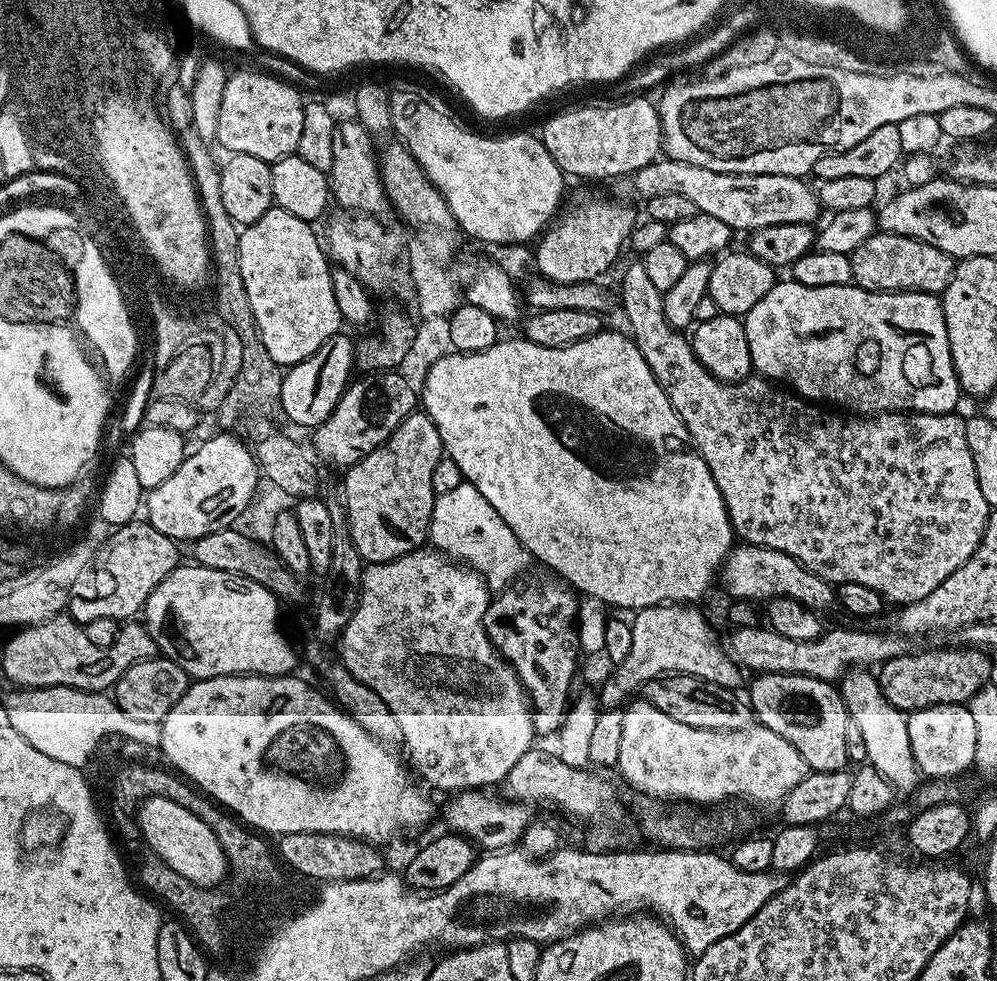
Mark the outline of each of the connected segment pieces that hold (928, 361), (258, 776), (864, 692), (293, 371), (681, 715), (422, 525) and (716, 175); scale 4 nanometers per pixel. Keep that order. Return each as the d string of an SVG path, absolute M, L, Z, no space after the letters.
M785 278L772 287L770 294L766 294L766 298L762 298L762 302L750 306L750 310L742 319L746 330L746 342L750 342L750 358L753 369L765 378L787 386L809 402L823 402L825 405L835 406L837 409L847 410L852 414L875 414L878 412L946 414L947 412L956 412L958 408L956 403L962 399L960 383L956 377L954 362L950 354L950 338L946 330L944 306L941 297L931 292L868 292L864 288L856 287L853 283L842 286L807 288L797 280Z
M251 674L247 676L215 676L209 680L197 680L189 683L186 694L182 694L182 698L178 698L174 710L170 710L170 714L166 714L166 718L160 723L159 751L164 751L165 758L173 764L171 767L185 781L193 780L193 782L188 782L195 785L203 795L211 798L217 805L223 806L229 813L235 814L245 825L264 834L269 834L268 832L276 832L275 834L321 832L335 836L351 836L372 846L384 846L387 840L394 839L399 832L416 832L419 828L426 827L432 820L432 804L424 797L425 789L410 775L405 761L403 759L400 761L392 753L395 751L389 745L381 744L373 736L366 734L366 730L362 726L358 726L358 722L354 722L354 718L350 718L323 691L321 692L316 688L311 688L306 681L299 680L296 674L286 676L254 676Z
M857 666L845 676L841 676L838 681L848 719L851 724L858 726L858 731L862 733L862 742L866 742L867 763L878 769L892 783L897 793L911 793L918 784L918 769L914 762L914 754L910 750L907 715L890 706L890 702L886 702L886 694L882 694L879 679L868 672L871 671L867 667Z
M344 335L326 338L326 342L322 342L322 346L314 350L314 354L310 354L310 358L291 365L284 372L279 411L288 415L290 423L297 424L300 428L316 430L326 422L326 418L330 418L334 406L340 401L344 389L354 376L354 340Z
M692 675L659 676L640 684L638 689L639 699L657 706L658 710L674 721L695 726L698 730L723 732L742 730L753 723L754 713L751 707L736 695L733 689L723 688L714 682L706 682L706 678L694 678Z
M423 410L411 412L362 462L347 469L344 476L344 508L348 511L350 538L365 565L390 562L425 547L436 495L430 481L434 466L444 455L438 426Z
M660 158L632 173L630 183L647 202L658 194L682 194L694 202L697 212L711 214L726 222L737 233L751 234L762 226L782 226L782 222L815 225L822 213L815 187L807 179L782 174L734 174L715 172L702 166L690 166L690 162L678 162Z

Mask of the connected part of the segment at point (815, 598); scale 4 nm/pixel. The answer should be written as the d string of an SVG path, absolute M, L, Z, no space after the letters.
M740 542L733 546L720 565L718 584L724 587L725 594L732 600L767 602L775 596L785 596L813 610L825 610L836 604L835 587L827 580L790 558L790 554L782 554L782 550L770 550L757 544Z

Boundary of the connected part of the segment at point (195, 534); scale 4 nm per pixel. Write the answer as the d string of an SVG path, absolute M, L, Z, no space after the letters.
M224 430L221 436L212 436L205 444L200 444L196 449L185 455L182 466L162 482L162 486L154 486L146 492L146 512L148 508L147 523L154 526L154 530L162 530L170 539L177 542L194 542L206 534L214 534L214 530L232 527L232 523L253 503L261 483L262 473L256 463L256 457L247 443L243 444L238 437L232 436L231 431Z

